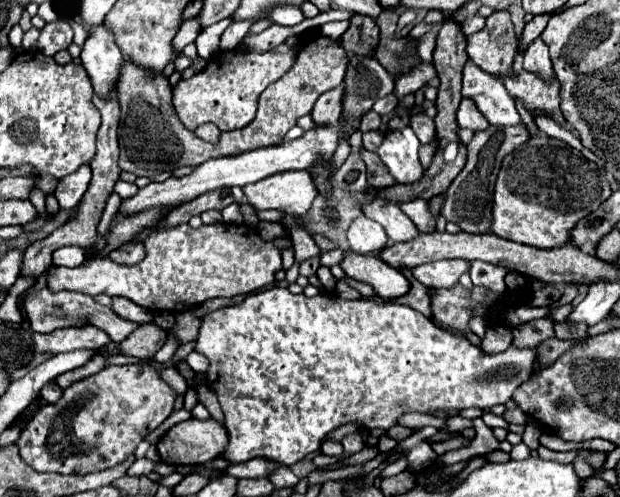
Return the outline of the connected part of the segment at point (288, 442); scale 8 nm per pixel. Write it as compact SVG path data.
M270 287L270 289L250 293L238 305L222 307L218 311L208 313L202 319L202 327L200 327L200 335L196 339L194 351L208 357L210 367L206 371L206 385L212 387L212 391L216 391L220 407L224 411L224 425L228 429L230 443L224 449L222 457L230 463L242 463L242 461L262 457L262 459L268 459L268 461L274 461L274 463L280 463L280 465L288 465L288 467L302 461L306 455L318 451L322 439L344 423L358 421L364 431L370 431L370 429L376 429L376 427L390 429L392 425L398 423L398 419L402 415L412 413L412 411L430 415L436 409L442 409L442 411L468 409L468 407L490 409L498 403L508 403L512 393L516 391L516 387L520 387L520 383L524 383L530 377L532 361L534 361L534 355L536 355L534 349L516 349L516 347L508 347L506 351L496 353L496 355L486 355L486 353L482 353L482 349L472 345L466 337L454 335L450 331L444 331L444 329L436 327L430 319L426 319L422 313L414 311L408 305L372 303L372 301L364 301L364 299L346 301L346 299L340 299L340 297L326 297L326 295L306 297L306 295L294 295L284 287Z

